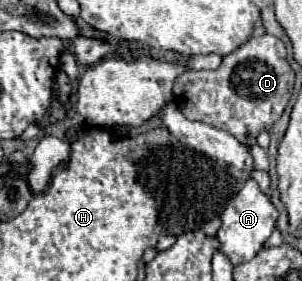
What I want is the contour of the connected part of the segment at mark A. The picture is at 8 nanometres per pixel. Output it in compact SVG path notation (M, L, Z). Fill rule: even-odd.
M249 179L237 195L227 203L225 211L221 213L221 229L217 231L217 239L221 241L221 251L231 259L233 265L251 261L263 247L263 243L269 239L269 235L275 229L279 213L269 201L269 197L259 189L255 179Z

